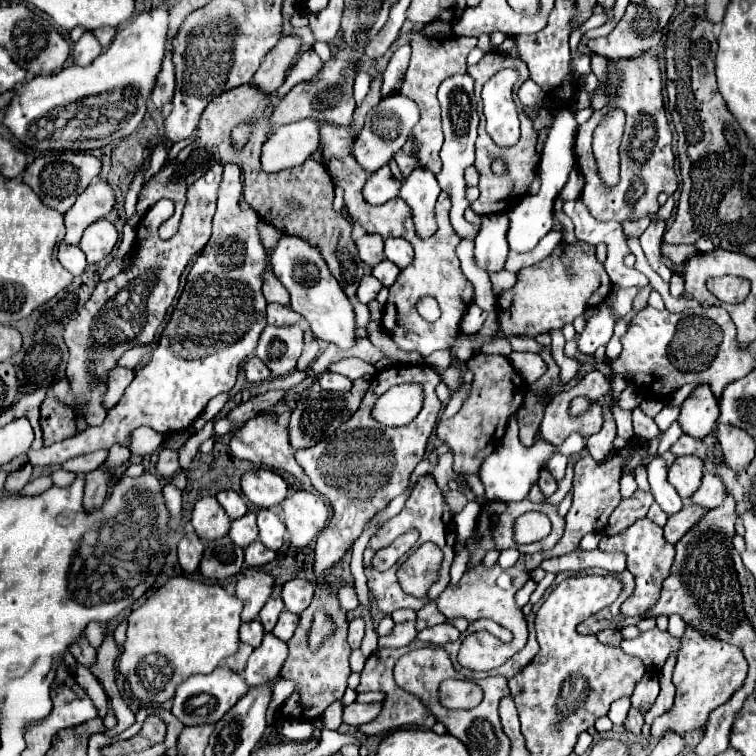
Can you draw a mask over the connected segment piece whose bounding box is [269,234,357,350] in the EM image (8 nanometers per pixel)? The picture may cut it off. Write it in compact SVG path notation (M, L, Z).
M283 234L277 248L269 254L273 274L283 282L291 294L291 308L299 312L315 336L323 342L335 344L339 350L347 350L357 342L355 336L355 312L351 300L345 296L339 282L331 276L319 250L301 238Z

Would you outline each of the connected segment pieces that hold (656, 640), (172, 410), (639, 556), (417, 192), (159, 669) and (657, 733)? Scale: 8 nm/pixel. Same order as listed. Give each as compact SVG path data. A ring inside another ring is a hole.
M653 628L653 630L643 632L635 640L623 640L621 648L623 648L623 652L627 652L631 656L641 658L649 670L659 672L663 668L665 660L669 658L669 654L679 650L679 644L669 632L661 632L659 628Z
M225 164L211 240L191 266L175 312L161 332L149 362L135 368L133 382L127 386L119 404L111 408L103 426L87 428L53 446L43 446L37 452L31 450L29 462L33 466L63 464L69 458L101 448L109 450L113 444L129 448L133 430L145 424L163 434L187 430L213 396L233 388L239 366L253 354L259 334L267 324L267 302L261 292L261 274L267 268L267 252L257 232L259 216L252 209L243 212L239 208L241 192L243 186L239 166Z
M643 518L641 521L635 522L633 526L629 526L627 530L615 534L615 536L603 536L603 540L599 542L599 550L603 550L603 552L623 552L627 556L627 568L633 572L637 588L635 588L633 596L627 598L627 602L621 604L621 612L625 616L643 616L659 600L661 584L667 578L669 568L673 564L675 546L667 544L667 540L663 538L661 526Z
M423 168L413 170L401 186L399 198L405 200L405 204L411 208L415 232L419 238L429 238L427 234L435 234L435 202L439 192L441 188L435 174Z
M185 576L169 578L127 620L127 640L117 670L127 678L133 698L143 706L163 704L191 674L211 674L221 660L239 650L241 604L219 584L203 584Z
M687 626L685 636L681 638L681 650L677 654L677 664L673 670L673 684L677 688L675 702L669 712L665 712L661 718L655 718L651 726L651 736L661 738L667 728L683 734L703 730L711 710L725 704L733 696L733 692L743 684L745 676L747 676L747 660L743 658L741 650L735 650L735 646L721 642L717 638L703 638L703 634ZM677 716L683 718L681 726Z

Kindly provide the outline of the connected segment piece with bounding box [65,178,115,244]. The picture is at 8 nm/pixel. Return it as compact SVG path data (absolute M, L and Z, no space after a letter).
M97 178L91 186L77 198L71 210L65 214L65 242L77 244L85 232L85 228L101 218L105 218L115 206L115 192L109 182Z

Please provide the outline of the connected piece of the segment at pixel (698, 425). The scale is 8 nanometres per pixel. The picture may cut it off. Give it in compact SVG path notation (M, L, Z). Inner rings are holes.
M697 386L683 402L677 422L685 434L703 440L707 434L713 432L717 418L719 418L719 404L717 398L711 394L711 388Z

